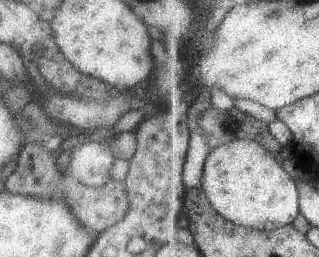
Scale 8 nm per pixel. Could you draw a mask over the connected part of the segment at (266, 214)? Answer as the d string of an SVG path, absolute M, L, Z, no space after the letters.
M236 139L212 149L208 155L203 191L224 218L243 227L273 231L291 225L301 213L297 181L280 165L280 159L258 141Z

